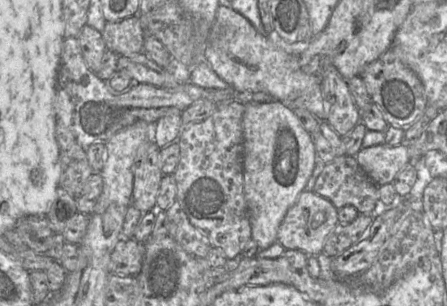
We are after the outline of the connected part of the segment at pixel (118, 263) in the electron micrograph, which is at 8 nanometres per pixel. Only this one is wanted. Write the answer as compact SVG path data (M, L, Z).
M121 238L111 253L109 272L120 276L136 276L142 268L144 243Z

